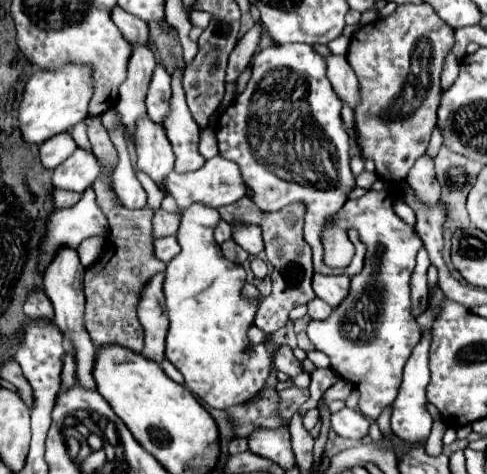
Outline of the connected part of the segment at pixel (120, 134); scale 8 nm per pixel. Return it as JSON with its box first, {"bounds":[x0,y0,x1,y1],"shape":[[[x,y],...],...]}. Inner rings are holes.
{"bounds":[110,125,146,209],"shape":[[[120,125],[118,131],[110,135],[110,139],[120,153],[120,163],[112,173],[112,183],[114,183],[114,193],[118,197],[118,203],[126,209],[142,209],[146,205],[146,191],[134,175],[134,169],[126,151],[124,125]]]}

